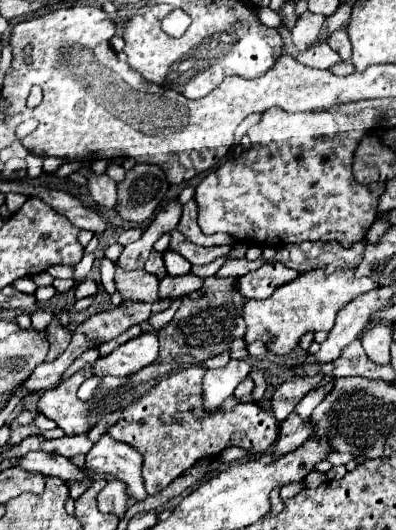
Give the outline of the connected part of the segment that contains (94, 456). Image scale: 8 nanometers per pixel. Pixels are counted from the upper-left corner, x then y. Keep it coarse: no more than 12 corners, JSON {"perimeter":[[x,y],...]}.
{"perimeter":[[104,434],[88,452],[92,474],[126,482],[128,498],[148,498],[142,454]]}

